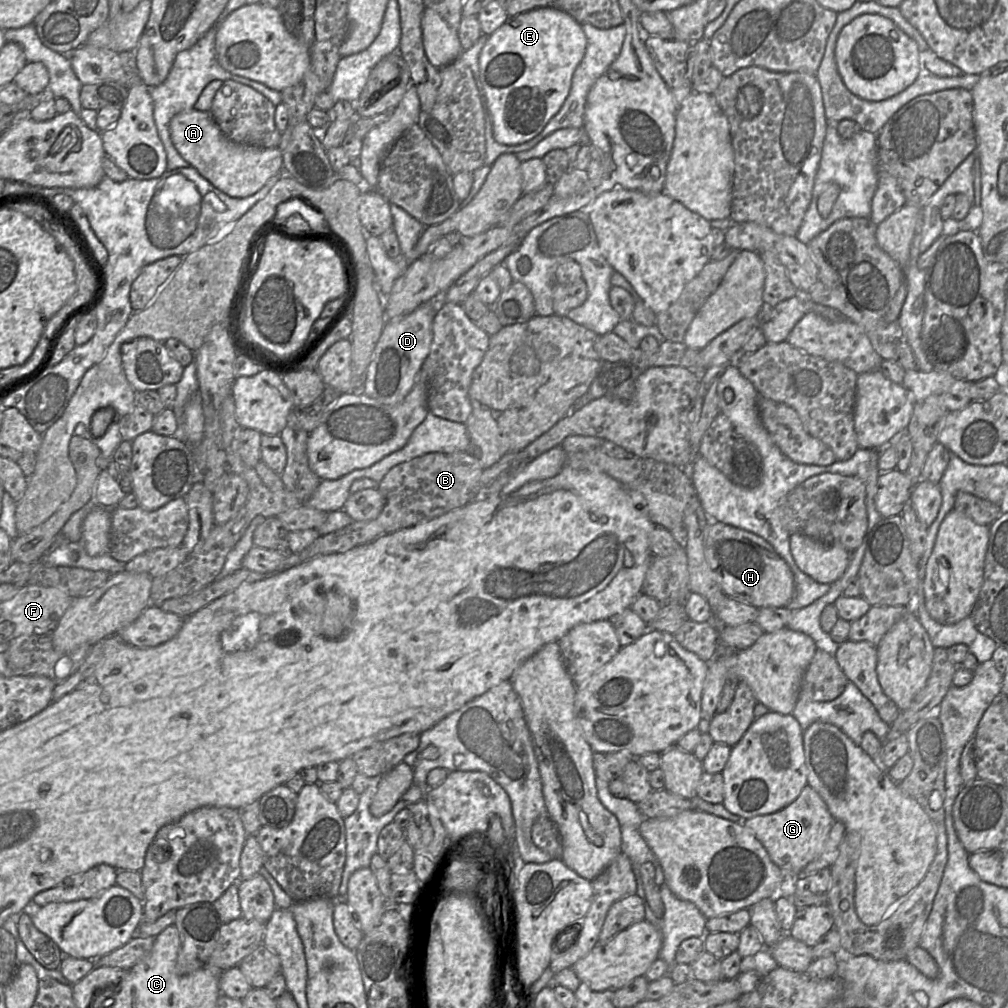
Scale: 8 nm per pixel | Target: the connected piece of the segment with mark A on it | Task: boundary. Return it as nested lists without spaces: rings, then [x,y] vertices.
[[[195,108],[176,114],[170,121],[171,140],[181,155],[214,187],[234,198],[247,198],[283,170],[283,152],[278,148],[241,145],[228,139],[210,112]]]

